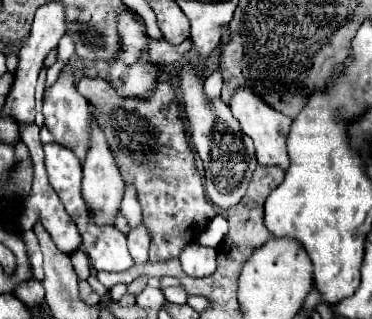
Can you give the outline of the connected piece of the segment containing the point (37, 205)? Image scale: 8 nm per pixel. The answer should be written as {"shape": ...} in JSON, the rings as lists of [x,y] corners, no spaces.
{"shape":[[[19,124],[19,132],[21,132],[21,140],[27,144],[29,152],[31,152],[31,158],[33,158],[34,178],[33,188],[31,188],[31,194],[23,200],[23,210],[19,214],[17,226],[23,231],[33,229],[35,220],[41,220],[43,226],[47,228],[47,232],[51,234],[53,242],[57,244],[57,248],[65,254],[71,254],[79,248],[81,244],[81,234],[75,226],[75,222],[69,218],[65,206],[61,204],[61,200],[57,198],[57,192],[53,190],[53,186],[49,184],[49,179],[44,163],[44,151],[43,144],[39,140],[39,126],[37,124]]]}

